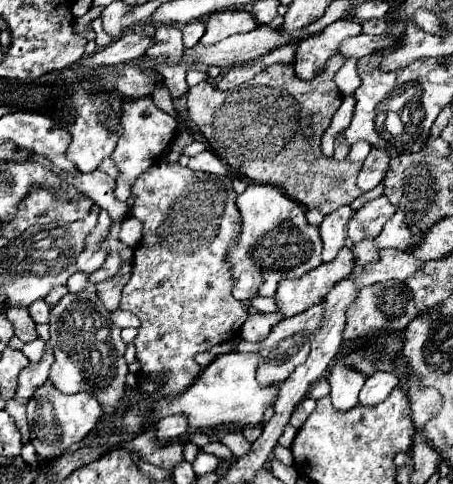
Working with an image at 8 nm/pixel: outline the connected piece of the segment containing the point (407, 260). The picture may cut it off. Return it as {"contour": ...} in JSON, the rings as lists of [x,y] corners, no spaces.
{"contour":[[[382,249],[380,261],[372,263],[370,267],[366,267],[364,271],[360,271],[356,275],[356,283],[358,287],[366,287],[378,281],[406,281],[408,277],[412,277],[414,273],[418,273],[418,269],[422,269],[422,261],[416,259],[414,255],[406,253],[406,251],[398,251],[398,249]]]}

